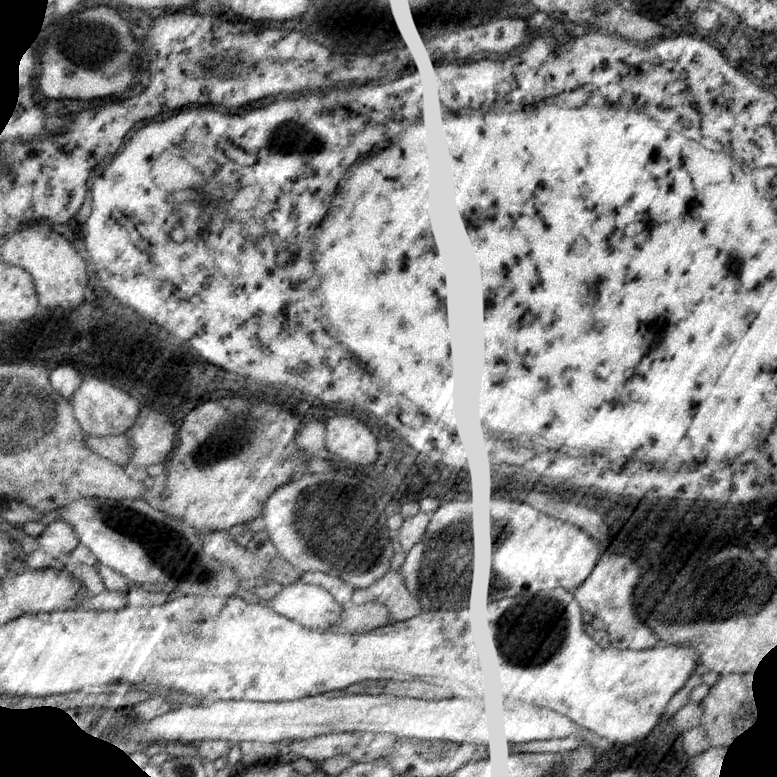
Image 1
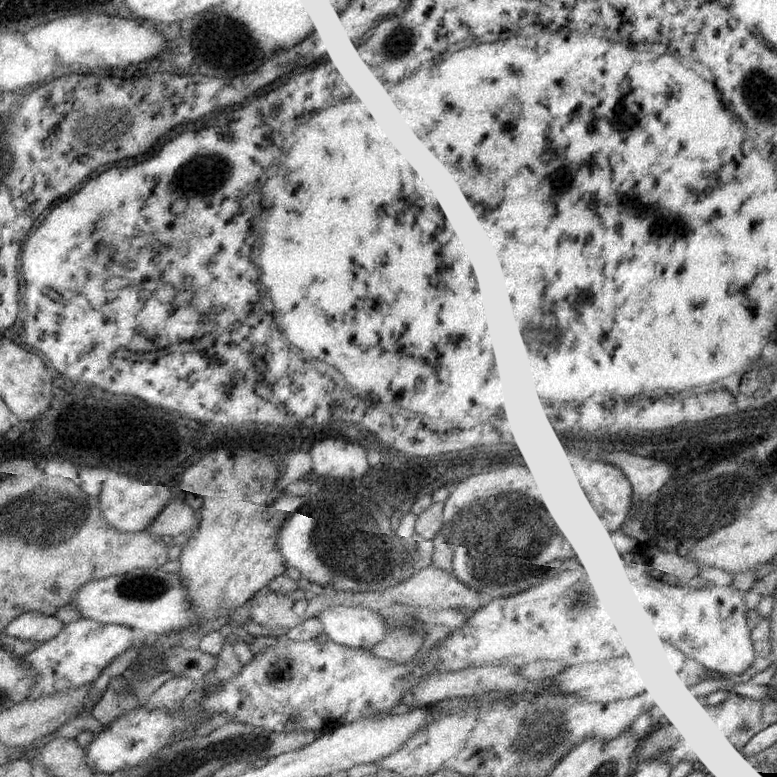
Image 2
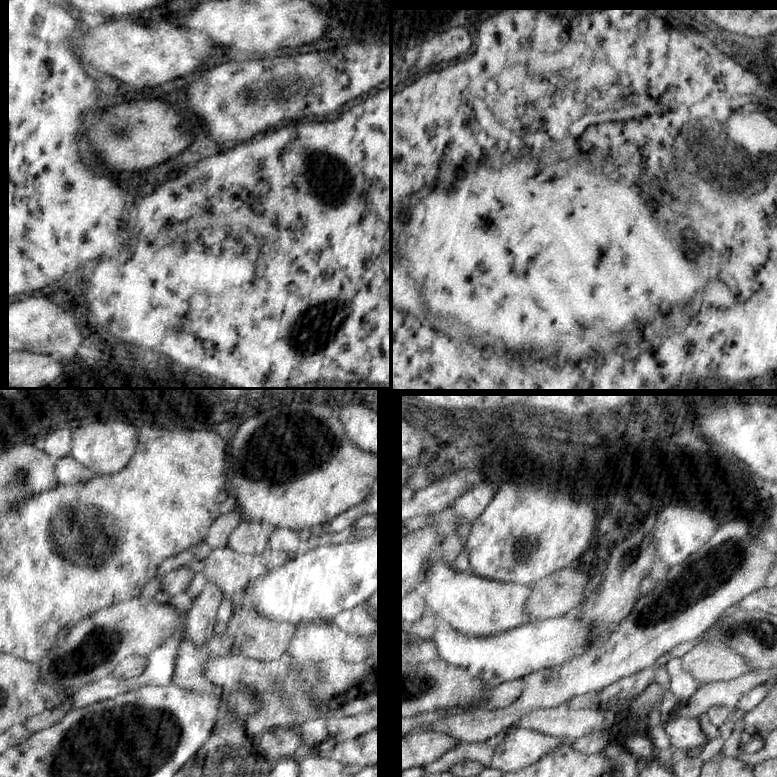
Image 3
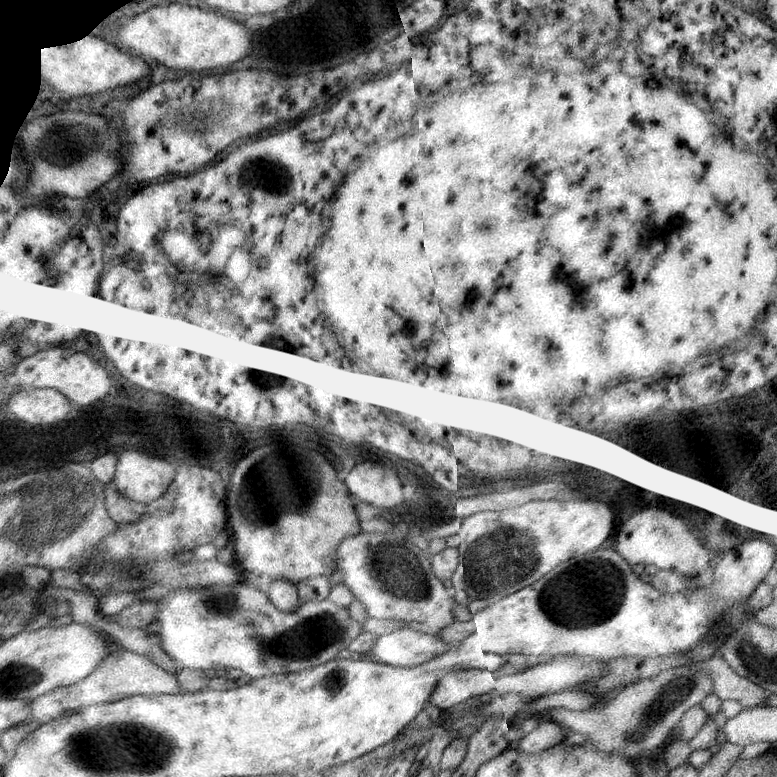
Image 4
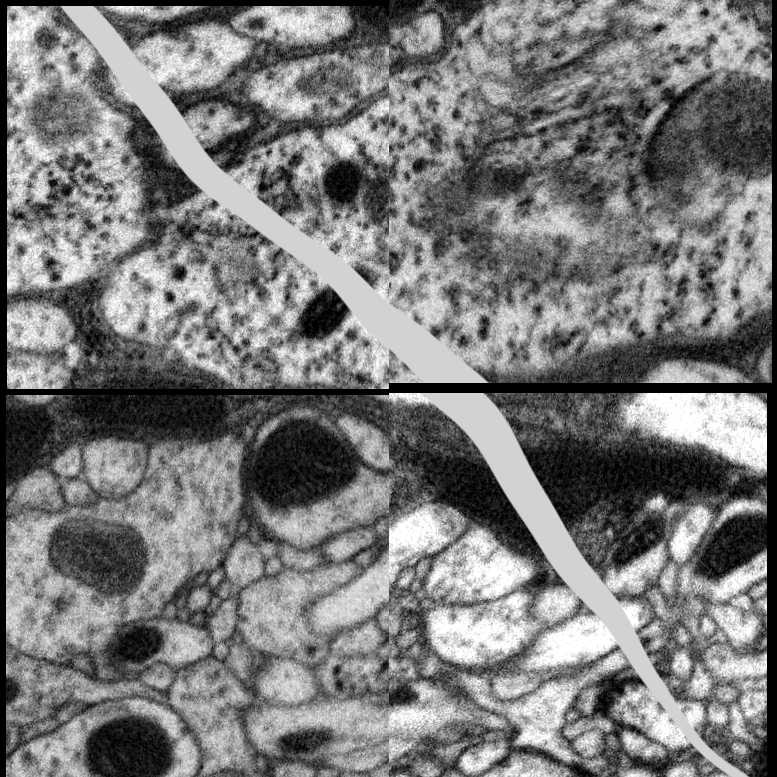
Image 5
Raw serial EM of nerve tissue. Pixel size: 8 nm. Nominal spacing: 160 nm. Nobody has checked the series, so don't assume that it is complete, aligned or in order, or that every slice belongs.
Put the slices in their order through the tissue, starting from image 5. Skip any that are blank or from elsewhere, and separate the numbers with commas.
5, 3, 4, 1, 2

